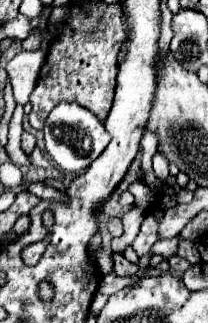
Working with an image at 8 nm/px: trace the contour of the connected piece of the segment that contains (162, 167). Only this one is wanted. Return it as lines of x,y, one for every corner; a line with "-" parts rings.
156,153
152,160
155,175
169,175
169,162
160,153

